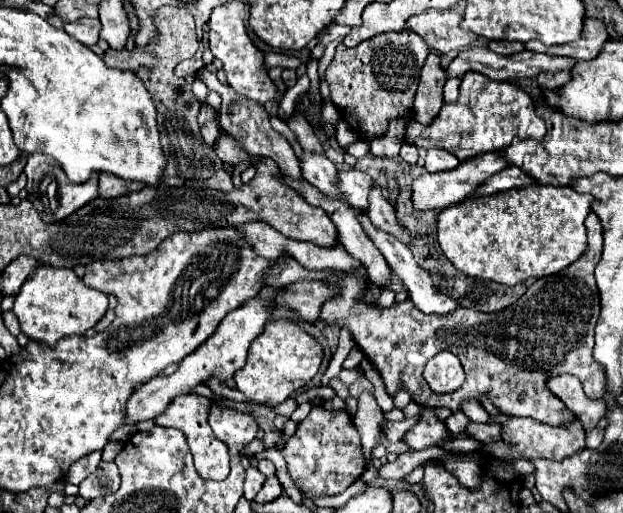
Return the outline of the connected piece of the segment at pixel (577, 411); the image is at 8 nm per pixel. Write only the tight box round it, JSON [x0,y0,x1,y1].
[547,374,607,430]

